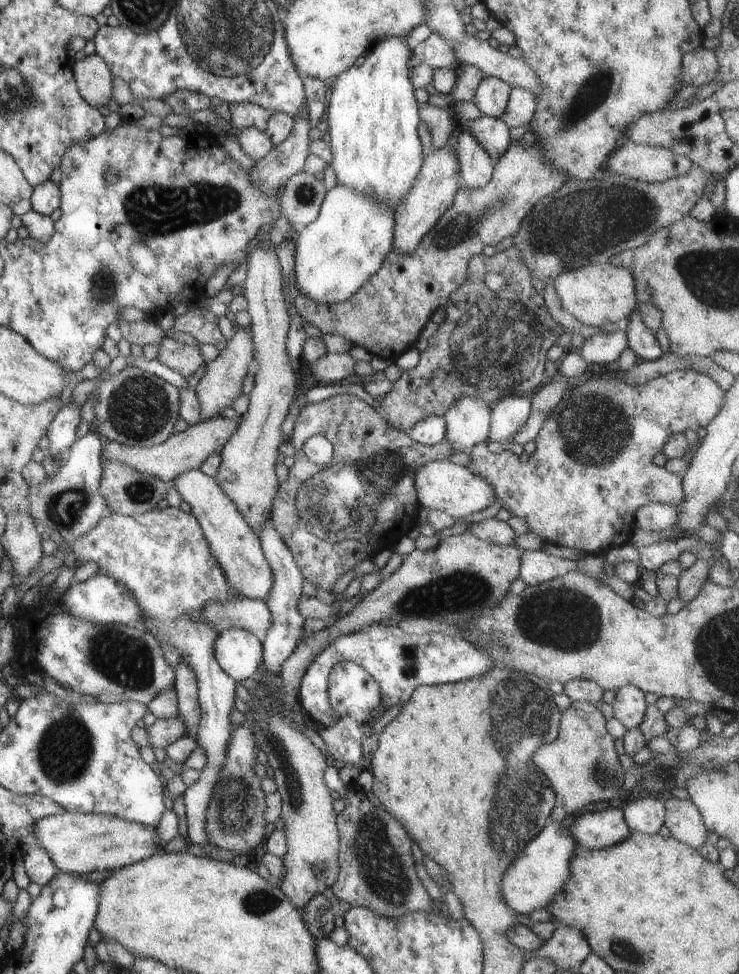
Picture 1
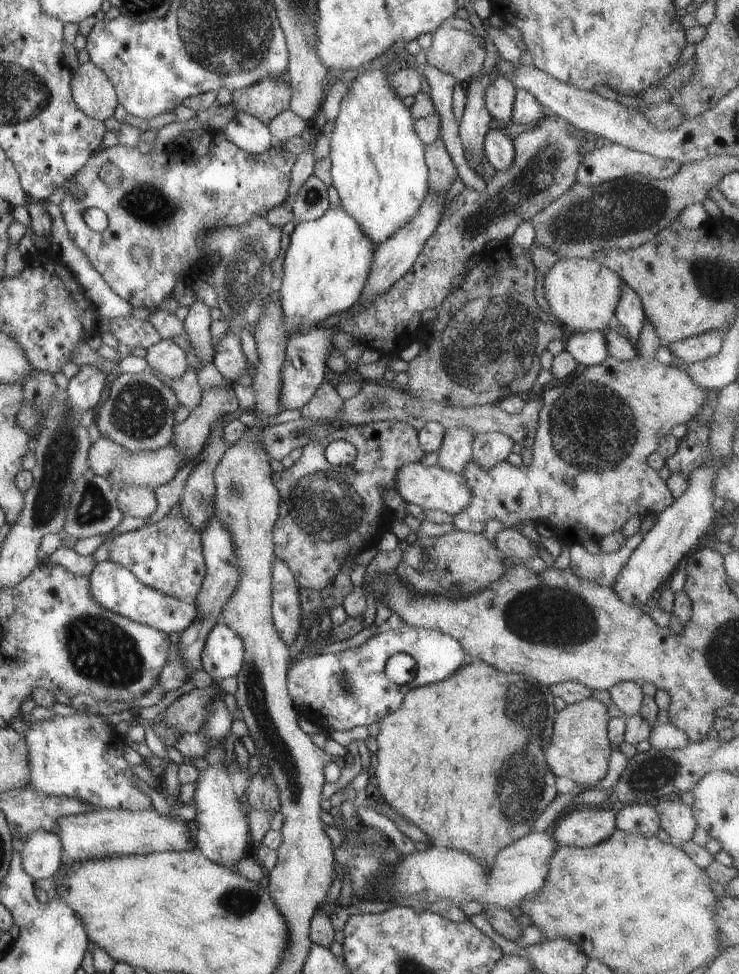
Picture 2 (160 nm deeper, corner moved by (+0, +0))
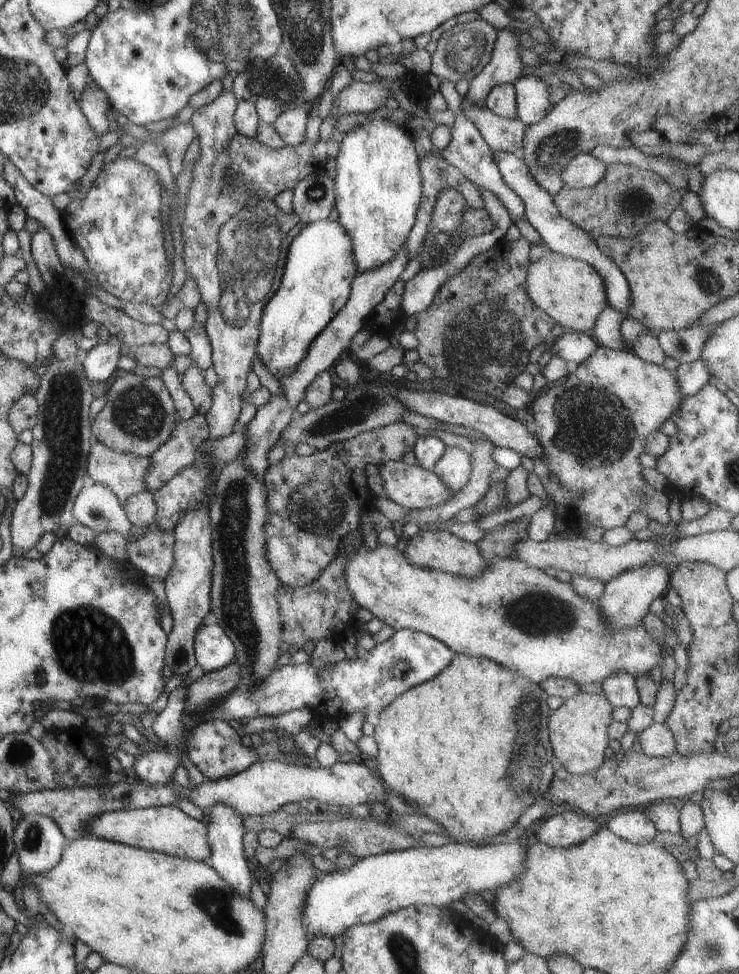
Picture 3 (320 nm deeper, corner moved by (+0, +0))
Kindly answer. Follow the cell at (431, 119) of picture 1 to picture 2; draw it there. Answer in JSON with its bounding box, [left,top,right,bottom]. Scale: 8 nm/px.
[424,136,457,192]

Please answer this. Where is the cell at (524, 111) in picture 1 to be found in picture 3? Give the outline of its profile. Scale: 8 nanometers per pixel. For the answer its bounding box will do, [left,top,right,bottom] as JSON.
[513,76,550,126]

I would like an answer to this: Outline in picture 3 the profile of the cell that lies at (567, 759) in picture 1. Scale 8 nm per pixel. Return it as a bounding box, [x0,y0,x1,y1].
[547,692,612,776]

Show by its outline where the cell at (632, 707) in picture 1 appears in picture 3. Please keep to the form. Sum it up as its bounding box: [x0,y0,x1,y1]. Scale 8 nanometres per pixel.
[602,672,639,710]

